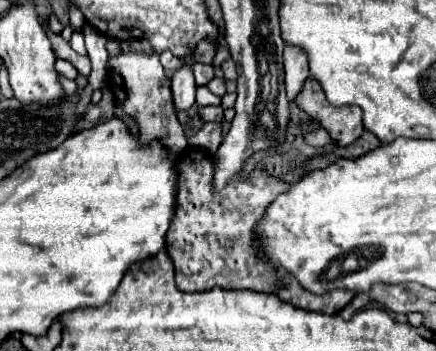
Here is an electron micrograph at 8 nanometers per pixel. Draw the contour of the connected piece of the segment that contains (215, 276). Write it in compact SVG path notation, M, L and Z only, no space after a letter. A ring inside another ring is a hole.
M185 150L177 158L179 188L177 188L177 212L167 232L167 252L175 264L177 288L183 292L199 292L211 288L247 288L253 292L277 294L281 300L295 304L297 308L321 312L327 316L339 314L353 298L343 290L335 294L305 294L305 290L291 278L291 274L267 270L267 262L259 260L253 250L253 228L255 222L263 216L265 206L269 206L275 196L287 190L289 184L279 182L277 178L267 176L261 170L255 170L247 180L235 176L221 194L211 190L213 158L201 150Z

